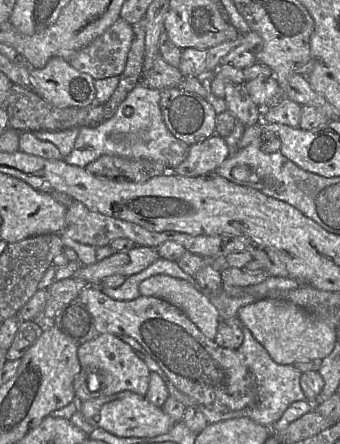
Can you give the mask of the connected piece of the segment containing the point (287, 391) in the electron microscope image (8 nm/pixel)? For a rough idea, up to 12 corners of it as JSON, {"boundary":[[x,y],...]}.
{"boundary":[[237,316],[237,351],[258,383],[258,401],[230,412],[197,407],[209,424],[246,417],[271,427],[306,399],[302,372],[276,363]]}

